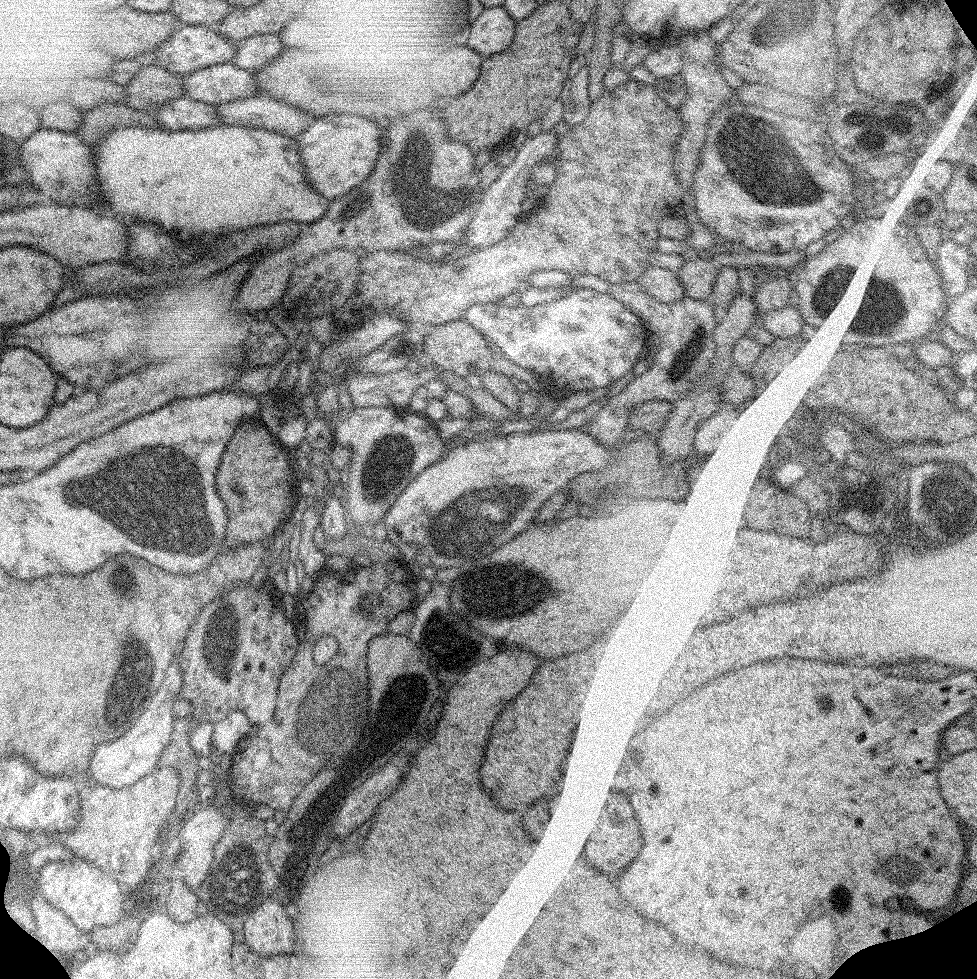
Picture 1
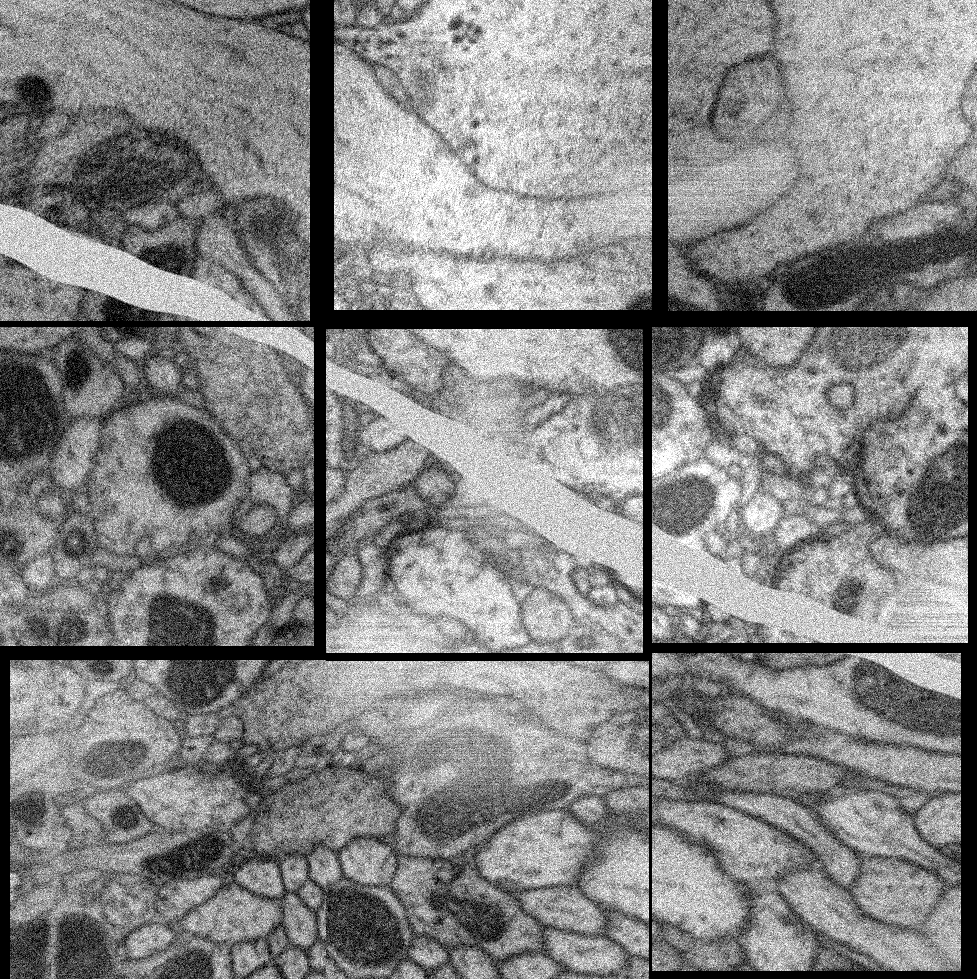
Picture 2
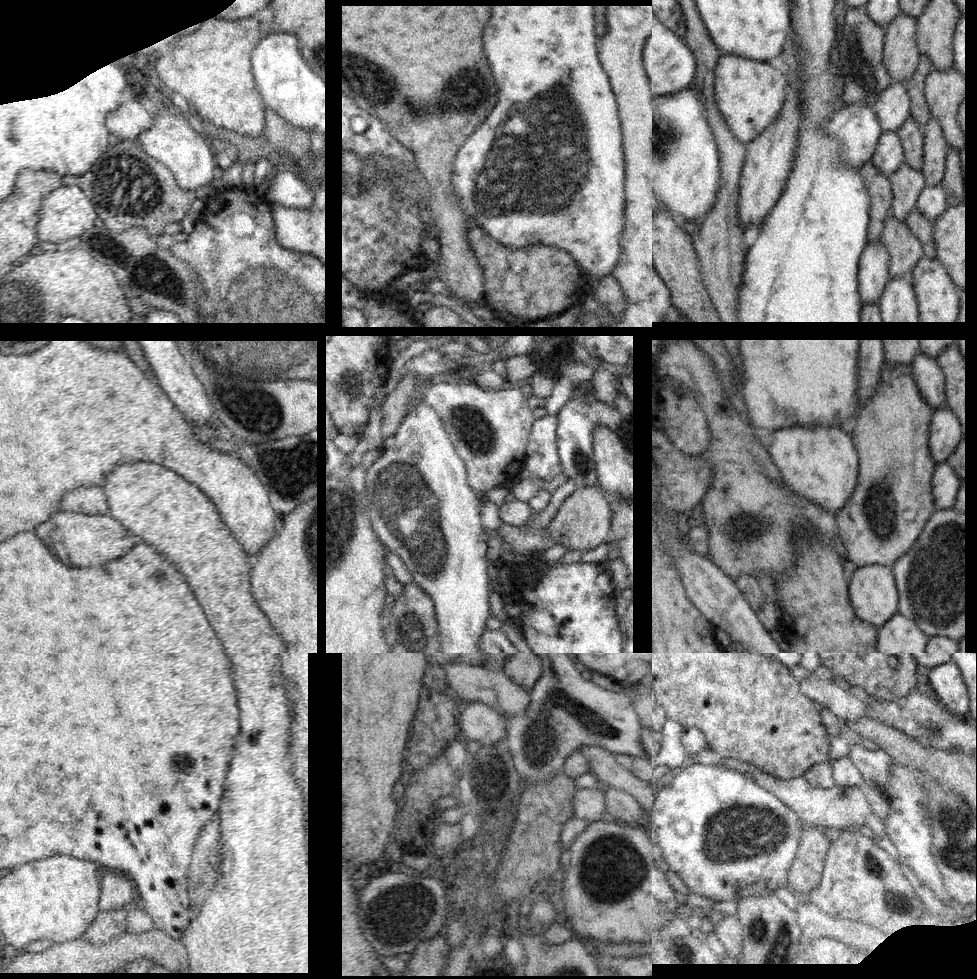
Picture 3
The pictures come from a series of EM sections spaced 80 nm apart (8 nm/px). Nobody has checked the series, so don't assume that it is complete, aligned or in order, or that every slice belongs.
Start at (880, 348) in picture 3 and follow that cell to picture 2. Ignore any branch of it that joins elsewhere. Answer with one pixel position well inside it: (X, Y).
(561, 907)

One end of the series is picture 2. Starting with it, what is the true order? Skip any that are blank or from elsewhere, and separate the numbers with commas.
2, 1, 3

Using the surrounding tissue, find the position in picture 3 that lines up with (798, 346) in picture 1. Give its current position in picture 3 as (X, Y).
(563, 811)

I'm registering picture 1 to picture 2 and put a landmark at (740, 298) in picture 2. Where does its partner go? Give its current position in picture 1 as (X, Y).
(452, 652)

